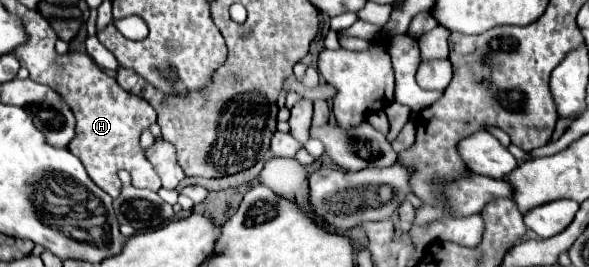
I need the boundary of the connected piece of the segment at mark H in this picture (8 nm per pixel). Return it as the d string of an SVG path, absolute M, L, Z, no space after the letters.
M50 27L50 39L28 41L24 47L20 47L20 51L16 51L16 57L20 65L30 71L32 81L52 87L74 113L76 137L70 141L68 149L82 161L90 179L114 199L122 191L122 181L118 177L118 171L122 169L132 175L134 187L158 191L162 187L162 181L140 147L142 131L156 123L156 111L152 109L152 105L124 91L116 83L116 79L102 71L86 53L56 53L56 39L58 37L54 29Z

